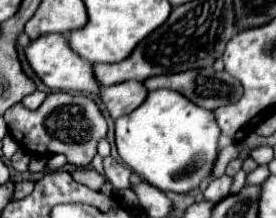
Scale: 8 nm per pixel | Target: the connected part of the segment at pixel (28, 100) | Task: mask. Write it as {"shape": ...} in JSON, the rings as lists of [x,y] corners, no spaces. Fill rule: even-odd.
{"shape":[[[33,92],[33,94],[29,94],[29,96],[25,96],[23,100],[21,100],[21,104],[25,106],[25,108],[29,108],[29,110],[35,110],[35,108],[39,108],[41,104],[43,104],[43,100],[45,100],[45,92]]]}

